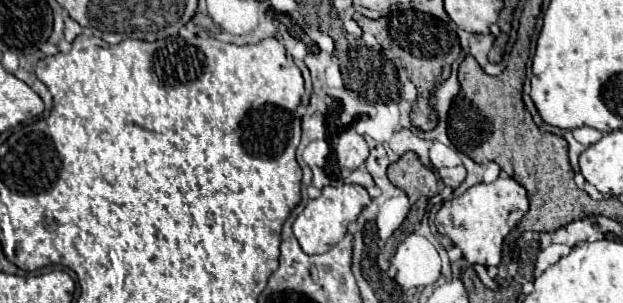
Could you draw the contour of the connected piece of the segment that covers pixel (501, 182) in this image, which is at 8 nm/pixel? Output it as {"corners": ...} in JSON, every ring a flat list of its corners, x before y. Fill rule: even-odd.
{"corners":[[501,174,491,184,477,184,469,188,463,196,445,202,435,216,435,226,441,234,449,236,457,248,461,248,463,258,471,264,499,266,503,238,517,226,517,222,527,212,527,194,521,184,511,176]]}

